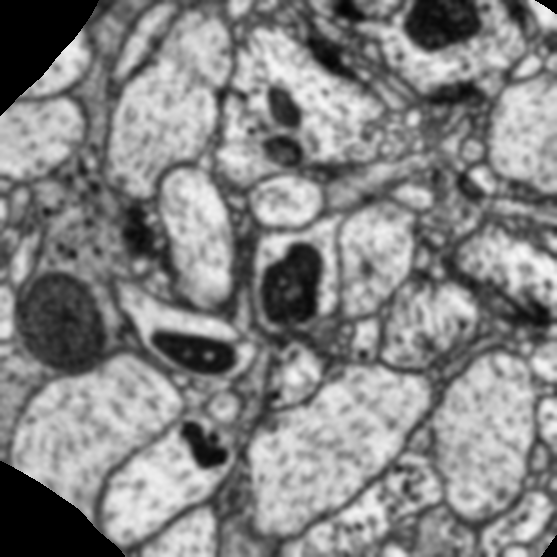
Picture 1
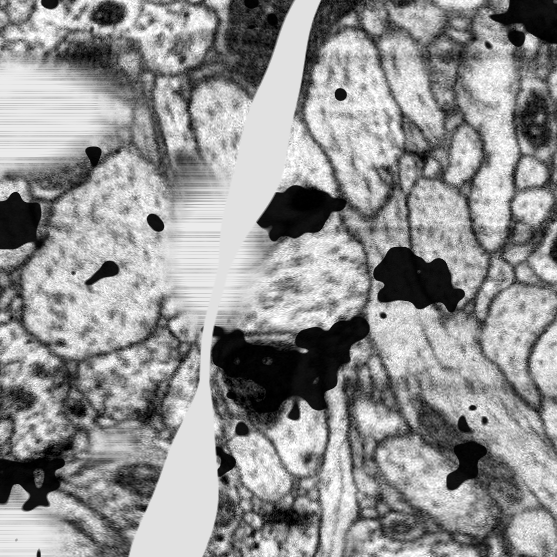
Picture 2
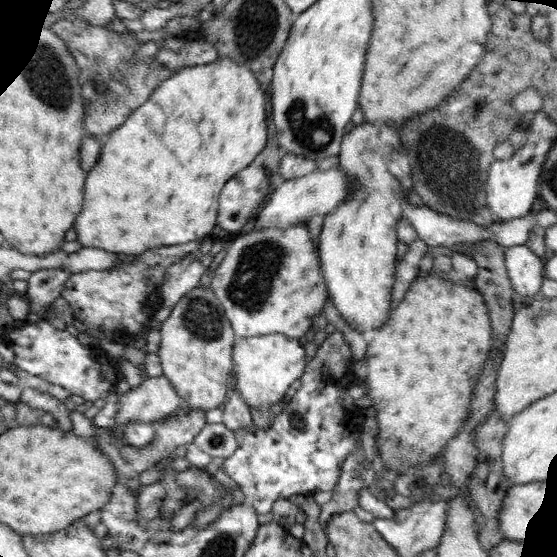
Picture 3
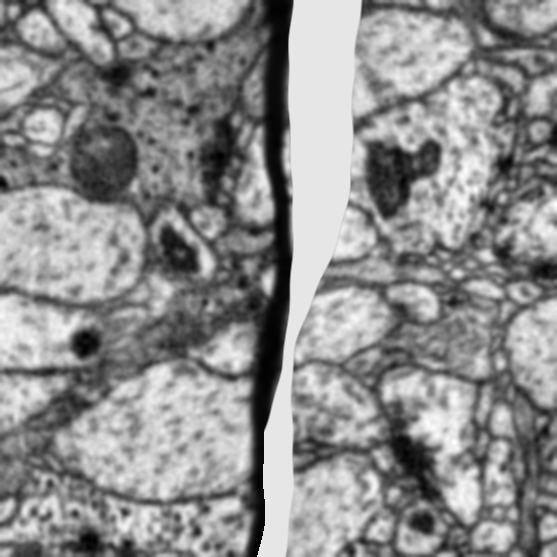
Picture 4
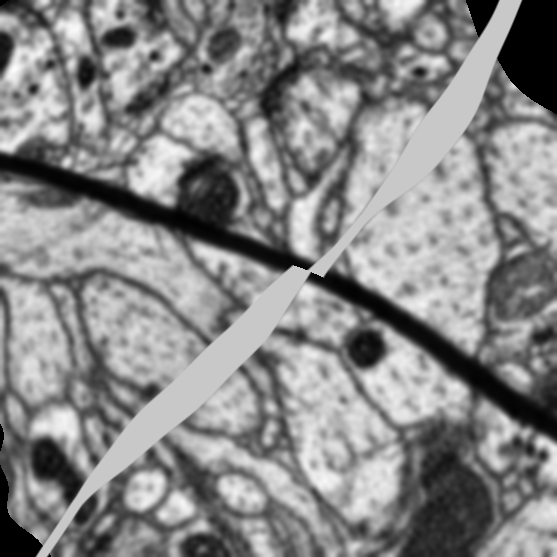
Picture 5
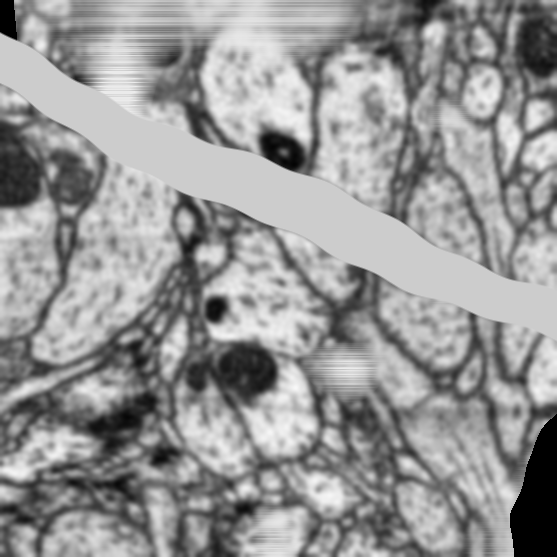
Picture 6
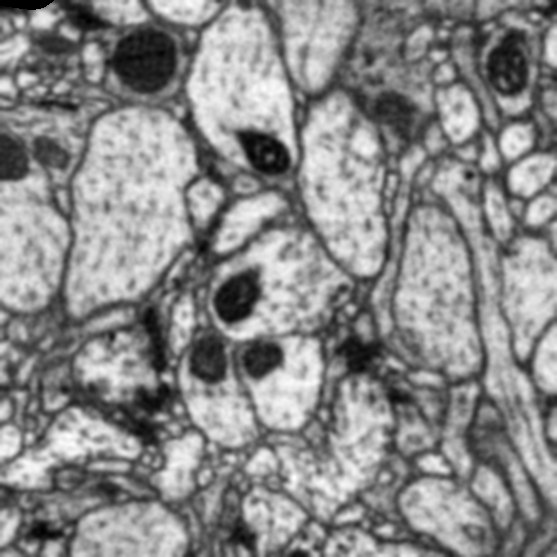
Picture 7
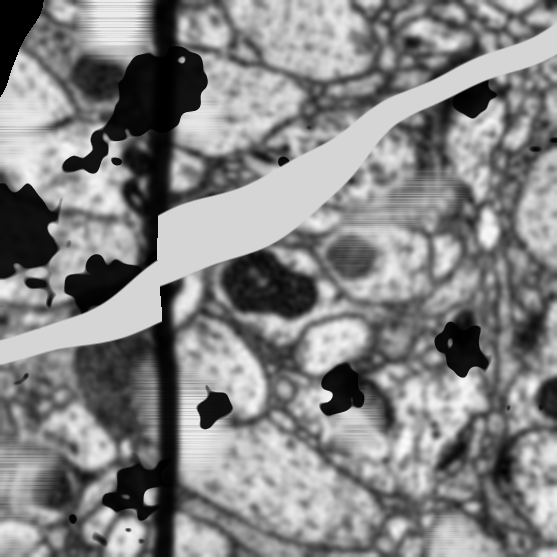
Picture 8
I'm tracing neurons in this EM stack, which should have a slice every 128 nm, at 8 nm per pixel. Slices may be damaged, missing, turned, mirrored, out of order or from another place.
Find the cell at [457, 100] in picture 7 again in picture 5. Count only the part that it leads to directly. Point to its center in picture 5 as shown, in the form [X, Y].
[238, 493]

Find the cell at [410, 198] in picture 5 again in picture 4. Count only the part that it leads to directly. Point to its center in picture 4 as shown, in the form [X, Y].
[162, 435]

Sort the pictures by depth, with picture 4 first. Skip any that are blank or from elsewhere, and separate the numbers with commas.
4, 1, 8, 3, 7, 6, 5, 2

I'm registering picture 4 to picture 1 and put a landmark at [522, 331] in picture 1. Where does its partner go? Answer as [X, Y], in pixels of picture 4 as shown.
[405, 480]

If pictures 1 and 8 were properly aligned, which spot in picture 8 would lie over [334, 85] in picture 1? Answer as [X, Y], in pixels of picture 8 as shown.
[450, 419]

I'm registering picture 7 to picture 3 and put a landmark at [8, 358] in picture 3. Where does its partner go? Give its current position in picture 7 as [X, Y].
[48, 451]

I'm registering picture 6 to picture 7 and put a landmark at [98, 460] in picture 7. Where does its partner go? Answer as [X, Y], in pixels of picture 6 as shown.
[74, 461]

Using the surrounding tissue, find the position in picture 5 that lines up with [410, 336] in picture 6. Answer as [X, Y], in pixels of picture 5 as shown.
[123, 284]

